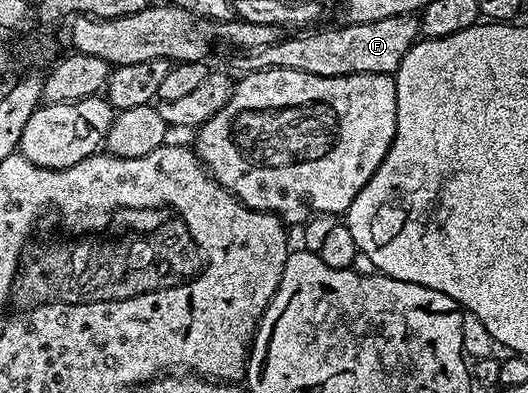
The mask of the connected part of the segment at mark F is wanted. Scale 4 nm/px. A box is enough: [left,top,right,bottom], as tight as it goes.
[234,16,420,76]

